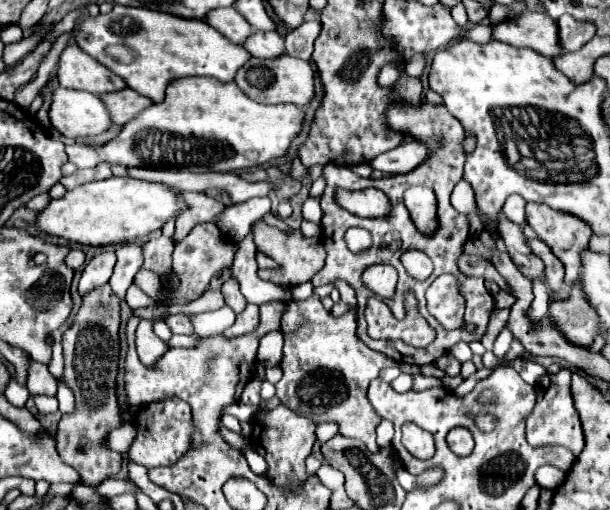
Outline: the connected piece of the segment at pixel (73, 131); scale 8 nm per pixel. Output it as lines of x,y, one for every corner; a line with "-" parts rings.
56,87
48,117
54,129
66,137
86,137
110,127
110,117
100,97
84,91

